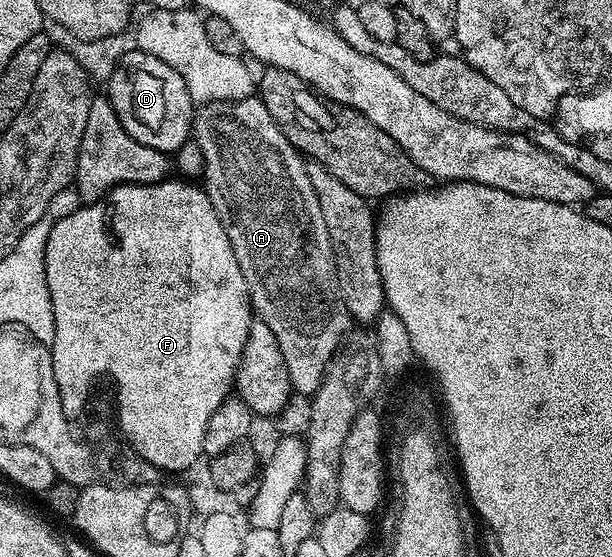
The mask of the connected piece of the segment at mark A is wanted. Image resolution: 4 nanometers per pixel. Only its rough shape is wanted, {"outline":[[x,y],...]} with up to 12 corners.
{"outline":[[259,97],[200,106],[201,186],[294,394],[348,334],[307,163]]}

